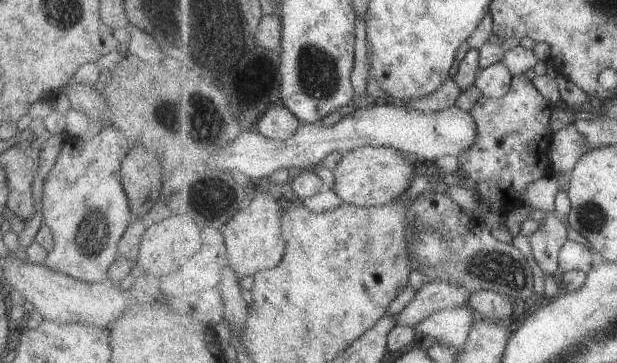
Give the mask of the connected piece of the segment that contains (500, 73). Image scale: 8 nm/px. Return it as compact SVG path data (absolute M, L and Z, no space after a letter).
M504 61L484 68L478 73L476 86L489 98L501 98L511 90L514 74Z

